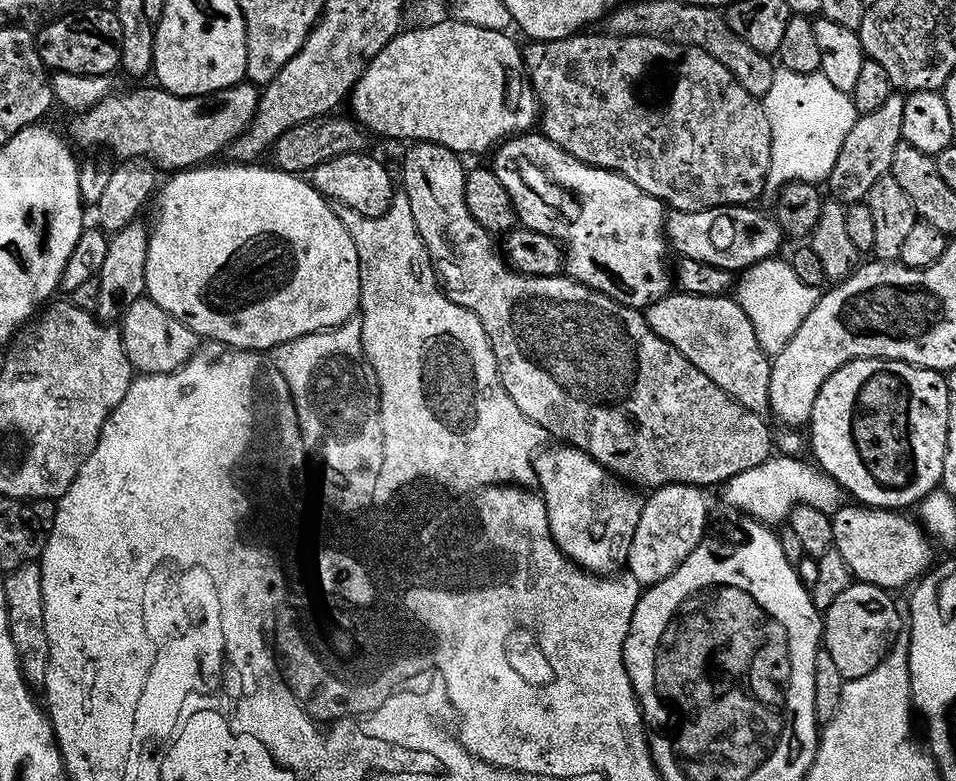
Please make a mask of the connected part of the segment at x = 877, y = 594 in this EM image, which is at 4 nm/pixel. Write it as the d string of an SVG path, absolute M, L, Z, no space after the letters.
M853 582L846 594L842 594L842 598L826 609L822 644L830 658L834 658L845 682L866 678L866 674L878 670L880 663L888 659L889 652L897 643L900 612L892 596L895 595L889 589L880 588L877 584Z

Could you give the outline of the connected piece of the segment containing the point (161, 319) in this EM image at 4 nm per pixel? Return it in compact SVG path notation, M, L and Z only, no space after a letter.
M143 298L134 302L124 315L122 329L124 352L133 369L141 375L156 375L162 372L177 372L188 363L201 347L201 337L192 332L178 318L174 318L153 300Z

